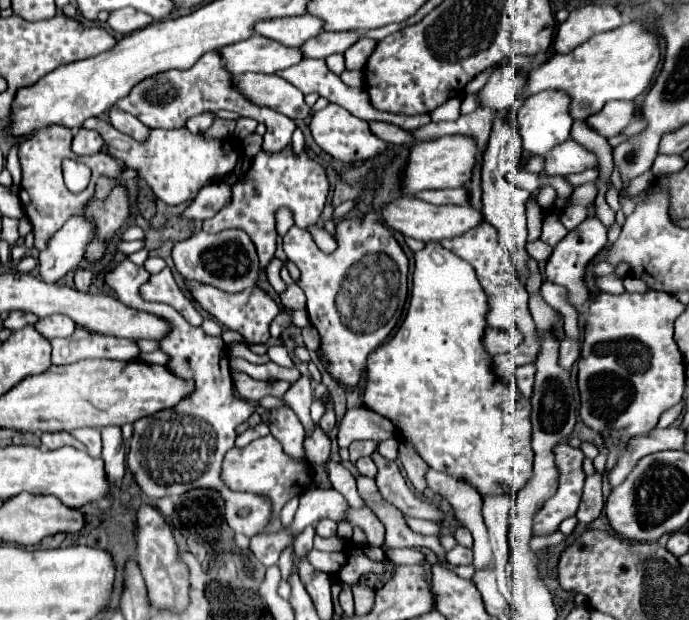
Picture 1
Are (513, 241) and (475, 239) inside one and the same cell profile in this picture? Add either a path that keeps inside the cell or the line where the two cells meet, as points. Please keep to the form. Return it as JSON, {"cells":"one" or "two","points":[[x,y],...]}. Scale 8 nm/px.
{"cells":"two","points":[[484,221],[492,224],[498,230],[500,244],[505,248],[510,262],[516,269],[518,276],[521,277],[523,285],[525,285]]}

